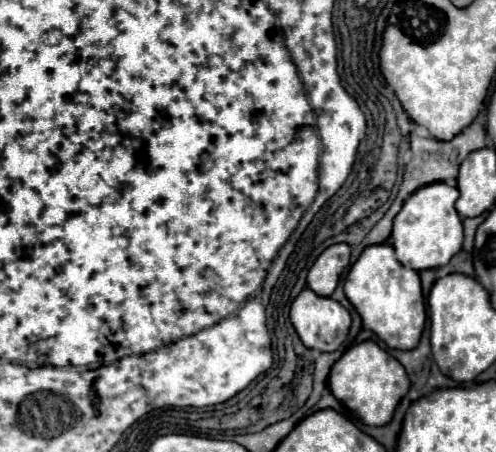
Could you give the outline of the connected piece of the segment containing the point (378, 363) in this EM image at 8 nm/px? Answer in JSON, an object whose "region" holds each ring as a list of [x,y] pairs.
{"region":[[[363,341],[349,351],[331,367],[329,375],[329,389],[345,407],[355,411],[365,425],[387,425],[393,417],[397,403],[409,391],[409,377],[403,365],[383,351],[373,341]]]}

